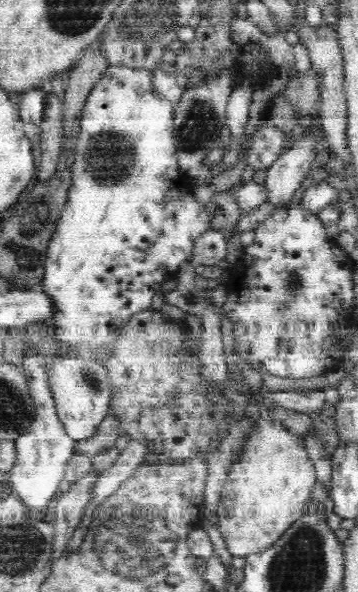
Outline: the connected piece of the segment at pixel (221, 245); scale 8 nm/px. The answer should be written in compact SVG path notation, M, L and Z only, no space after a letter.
M209 227L195 239L193 265L214 265L227 255L228 233Z

